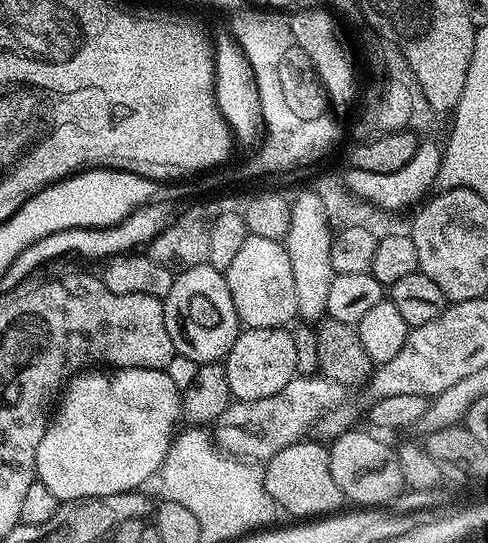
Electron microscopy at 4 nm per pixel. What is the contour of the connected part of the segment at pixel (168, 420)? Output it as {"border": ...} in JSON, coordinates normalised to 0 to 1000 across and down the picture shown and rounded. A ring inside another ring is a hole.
{"border":[[[232,680],[227,685],[166,685],[145,698],[133,709],[127,720],[127,731],[105,764],[98,786],[90,790],[86,818],[78,818],[74,834],[74,877],[78,886],[94,891],[102,906],[125,924],[148,924],[156,917],[191,917],[193,913],[234,913],[236,910],[254,910],[260,902],[285,904],[287,895],[303,878],[318,875],[328,858],[336,853],[336,842],[348,823],[352,810],[363,797],[361,775],[371,775],[369,735],[373,722],[359,711],[355,700],[342,691],[340,681],[250,681]]]}

